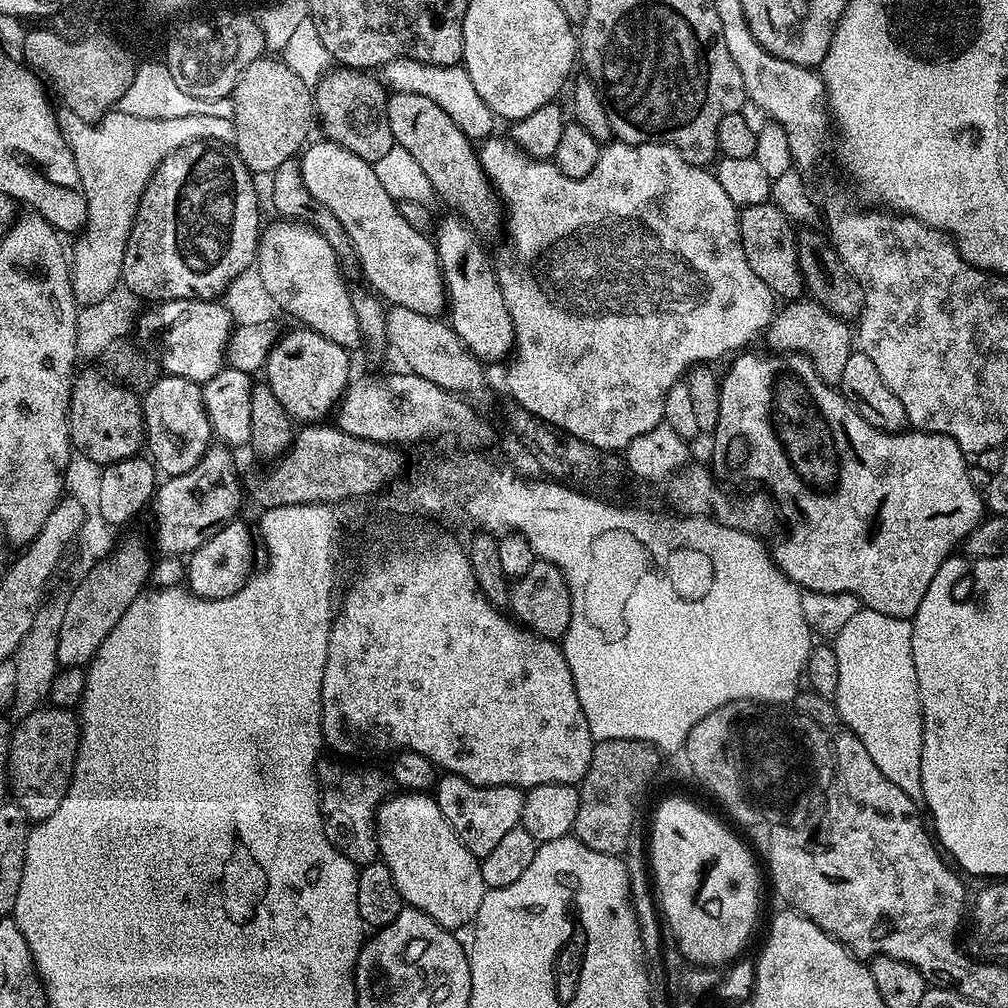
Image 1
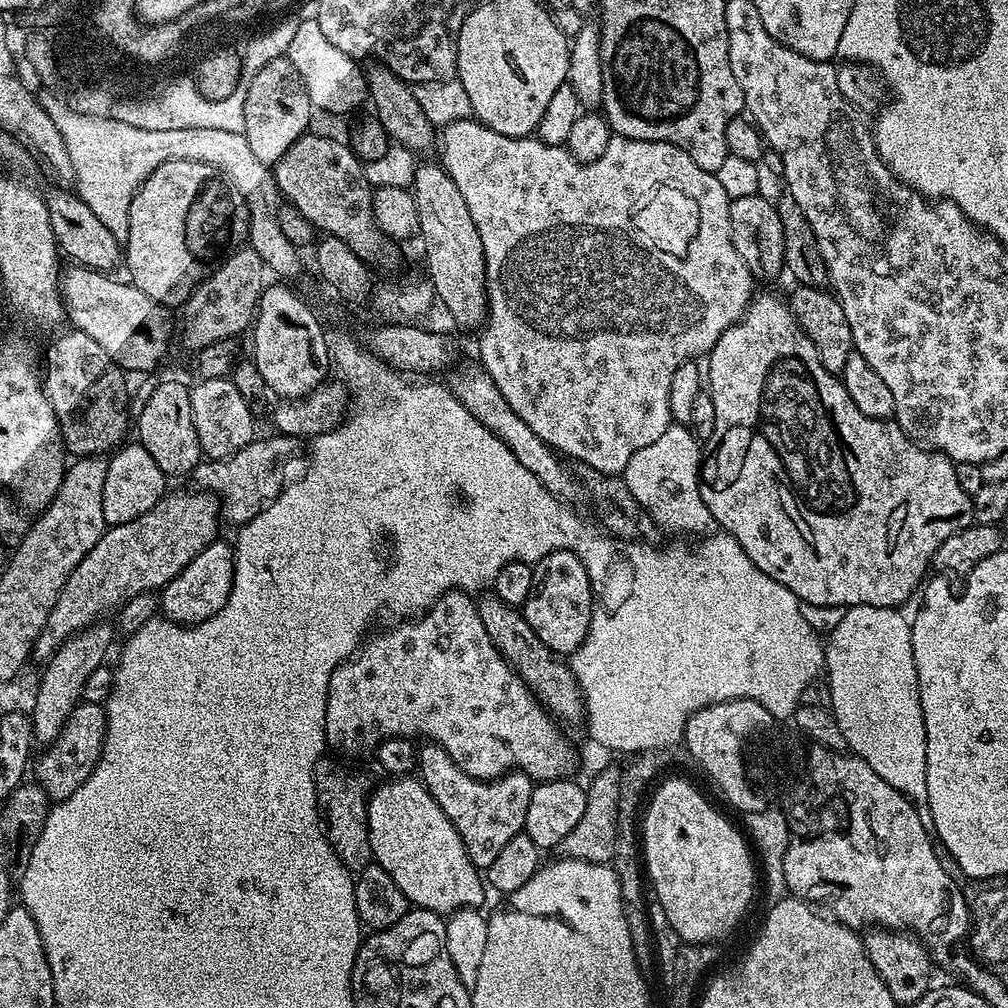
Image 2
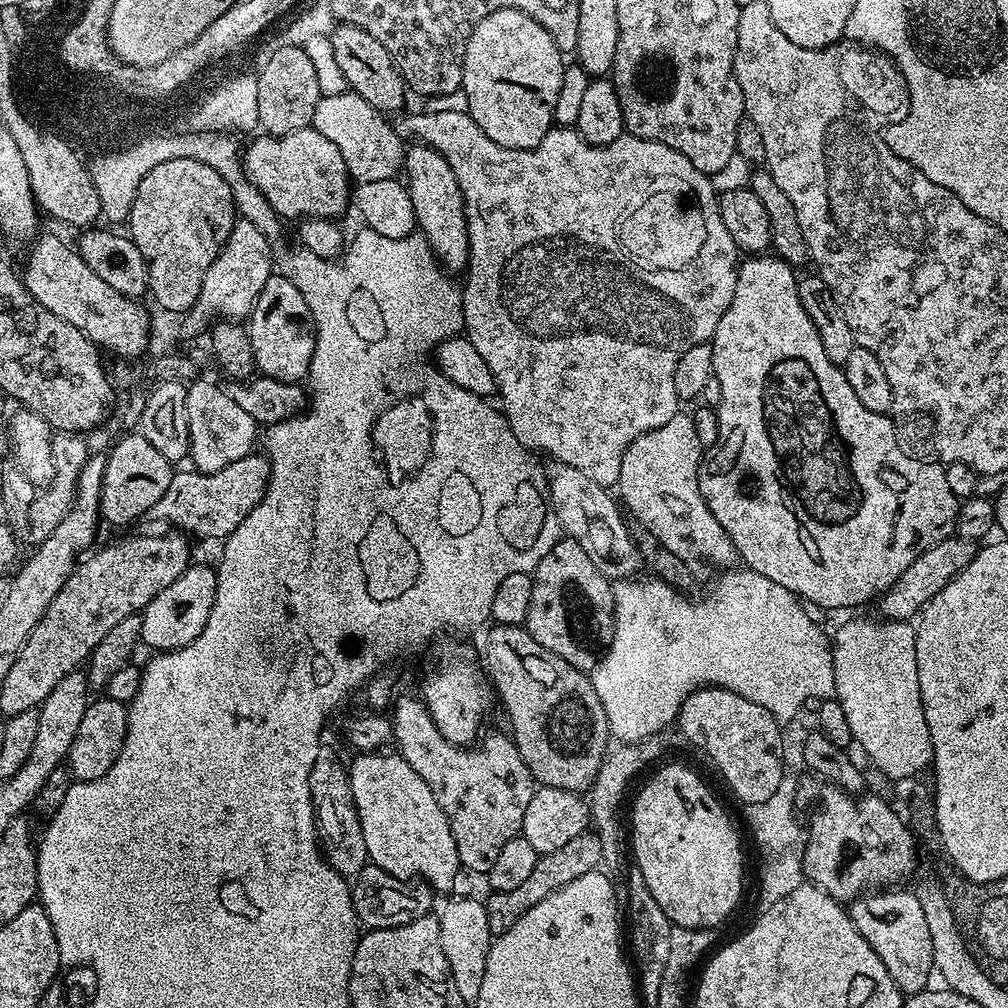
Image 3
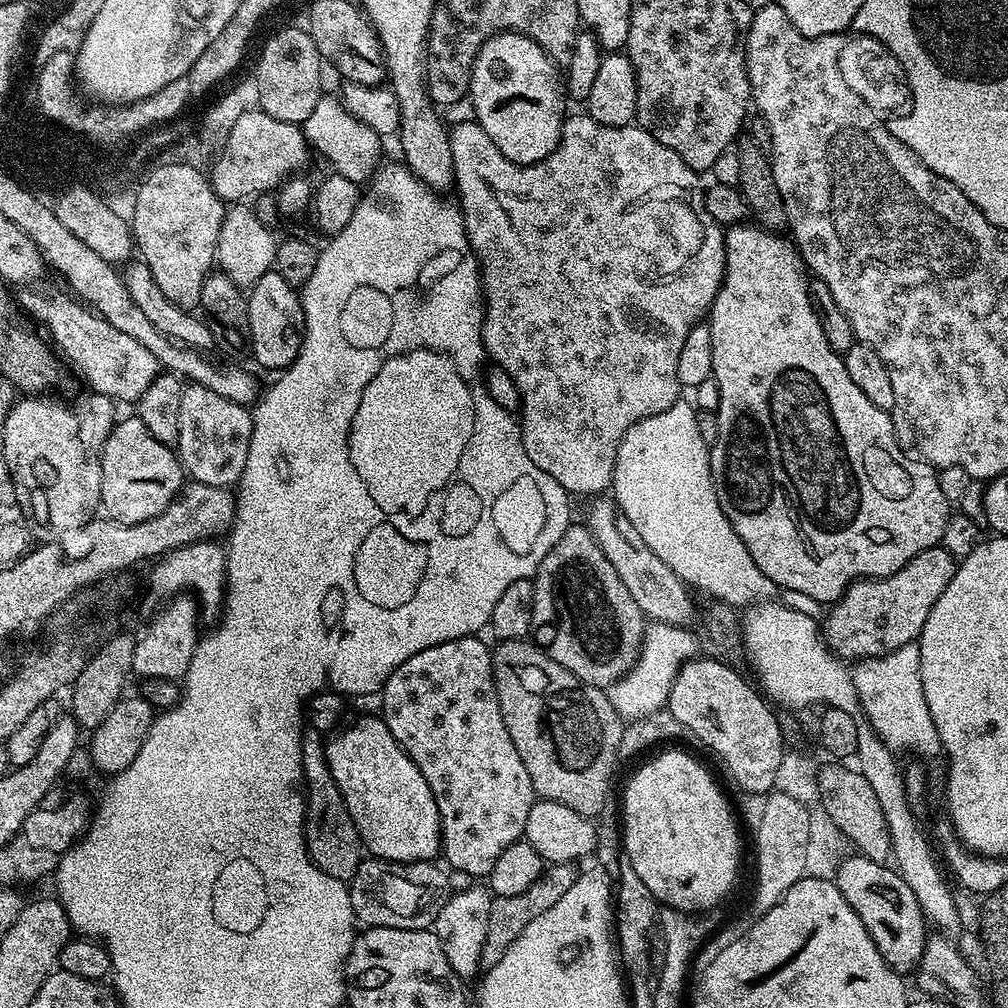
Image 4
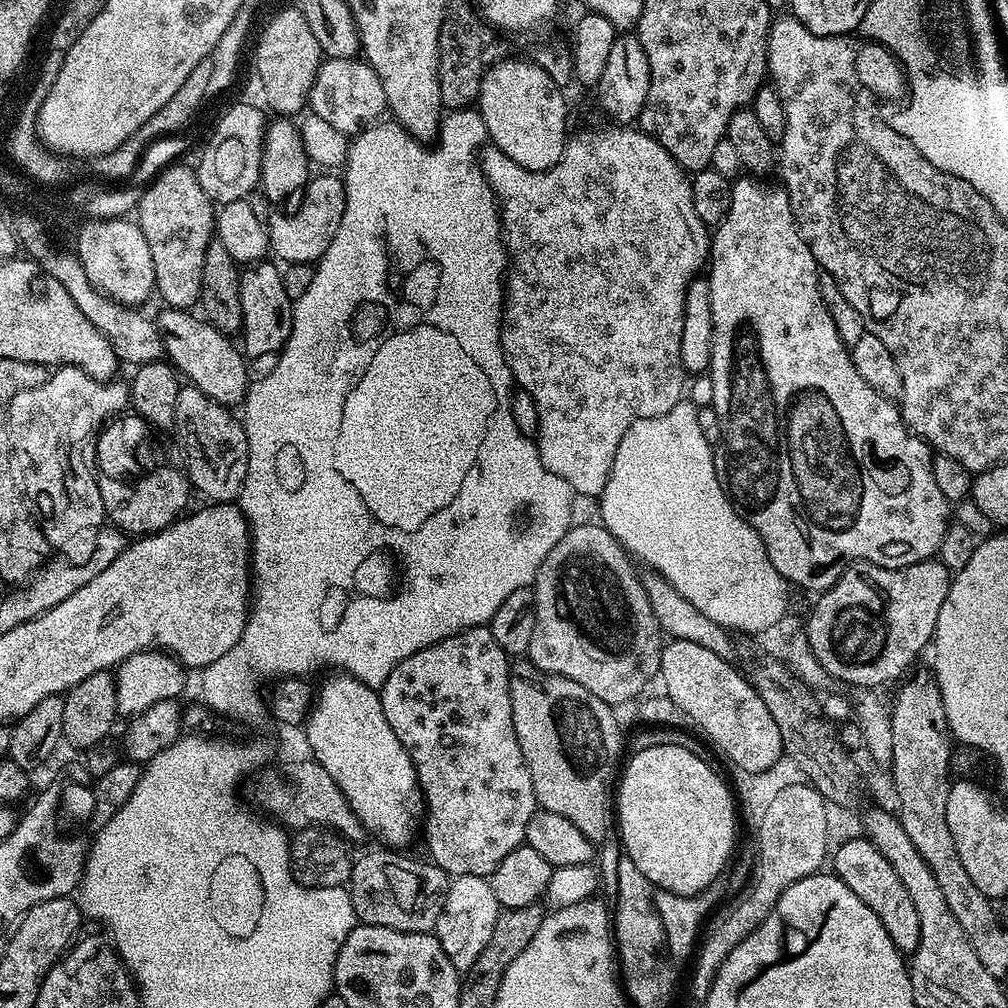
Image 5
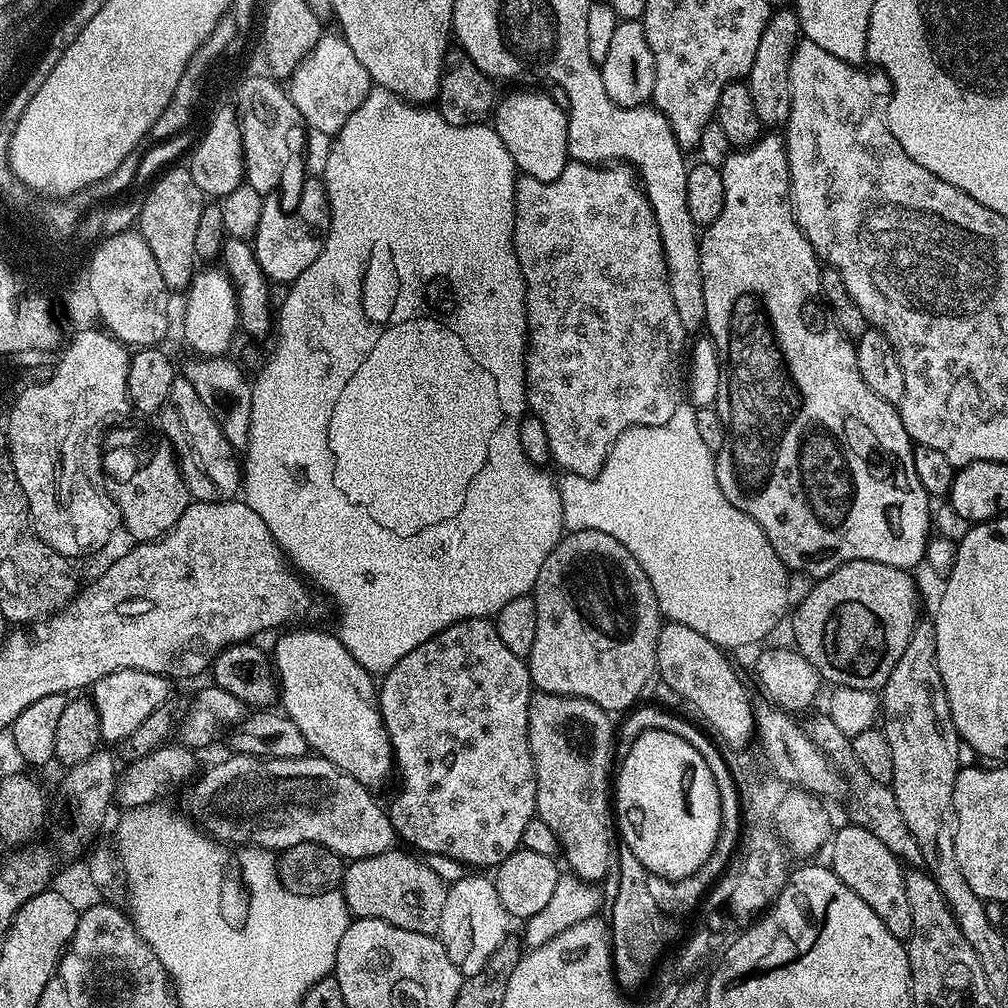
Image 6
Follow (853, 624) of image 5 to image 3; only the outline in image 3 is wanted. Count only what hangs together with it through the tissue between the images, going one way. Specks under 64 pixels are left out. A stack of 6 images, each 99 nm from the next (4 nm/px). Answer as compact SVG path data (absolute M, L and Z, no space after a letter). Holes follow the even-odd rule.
M955 534L946 537L942 542L930 545L926 551L918 554L918 558L914 558L914 562L910 562L910 566L906 566L906 570L902 570L902 578L898 578L898 582L894 582L894 586L887 588L883 596L879 597L879 615L889 620L911 621L924 605L930 602L930 598L938 594L938 590L942 590L976 557L977 551L977 541Z

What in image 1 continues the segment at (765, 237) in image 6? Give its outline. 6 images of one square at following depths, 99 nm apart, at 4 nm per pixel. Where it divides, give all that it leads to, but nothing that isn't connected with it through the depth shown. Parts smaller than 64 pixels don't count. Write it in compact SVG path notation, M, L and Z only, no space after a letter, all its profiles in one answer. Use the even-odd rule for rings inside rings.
M744 350L739 354L731 357L732 365L728 368L728 373L719 377L720 385L720 405L718 413L718 426L716 427L712 440L712 464L710 463L710 471L717 481L728 484L765 484L767 495L774 501L775 507L784 515L786 523L792 527L792 533L785 540L780 540L771 549L772 558L776 561L777 566L796 583L797 588L806 591L820 591L822 594L846 594L854 595L860 600L861 605L870 610L878 610L878 614L890 614L894 618L902 618L907 620L916 615L918 606L922 606L922 598L926 598L926 590L930 590L930 582L934 582L934 574L938 574L938 566L942 566L942 562L946 562L948 557L953 555L963 545L964 540L970 534L970 530L974 530L980 525L982 517L986 512L986 504L982 499L982 493L974 490L974 485L970 482L970 474L968 473L970 464L966 459L966 453L958 446L958 442L953 436L946 434L938 434L937 432L921 432L919 430L905 430L903 432L883 432L874 426L870 426L870 422L866 422L866 418L862 418L862 414L858 414L858 410L854 410L854 406L849 400L841 394L833 385L828 384L816 372L816 367L812 365L812 360L802 352L786 352L783 354L771 354L772 356L763 356L760 352L752 352L753 350Z

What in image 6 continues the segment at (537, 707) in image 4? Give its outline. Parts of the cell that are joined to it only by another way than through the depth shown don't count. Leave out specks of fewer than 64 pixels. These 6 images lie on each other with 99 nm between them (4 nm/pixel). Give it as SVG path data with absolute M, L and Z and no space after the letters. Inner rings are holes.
M600 714L597 720L536 720L528 722L528 748L532 751L536 775L536 816L554 834L560 843L560 852L570 872L578 879L598 882L613 875L618 864L618 828L610 807L610 777L614 772L612 744L614 748L614 720L608 714Z

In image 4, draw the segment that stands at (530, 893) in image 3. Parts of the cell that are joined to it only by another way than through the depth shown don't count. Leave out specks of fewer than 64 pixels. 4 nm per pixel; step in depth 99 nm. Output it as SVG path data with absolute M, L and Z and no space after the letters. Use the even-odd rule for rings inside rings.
M575 863L553 864L545 867L538 882L534 882L528 889L522 890L522 894L492 896L484 949L481 950L481 969L487 970L494 967L498 958L502 958L502 954L506 954L508 947L516 941L518 934L522 934L522 930L526 930L526 926L530 926L530 922L534 922L534 918L546 914L546 910L550 910L550 906L554 906L554 902L560 901L562 894L566 894L566 890L570 890L570 886L574 886L577 875L578 868Z

